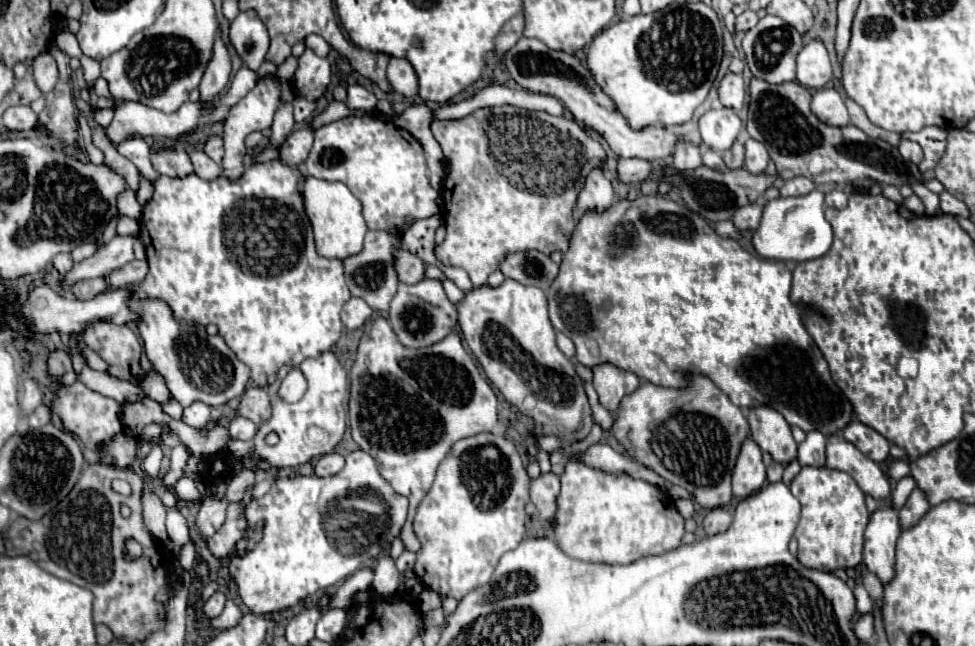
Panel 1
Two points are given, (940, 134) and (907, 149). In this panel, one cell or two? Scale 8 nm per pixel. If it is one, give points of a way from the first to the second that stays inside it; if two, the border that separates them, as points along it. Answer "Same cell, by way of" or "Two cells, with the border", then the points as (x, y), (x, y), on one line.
Two cells, with the border (903, 140), (910, 140), (916, 142), (922, 148), (923, 159), (922, 162), (918, 165)

